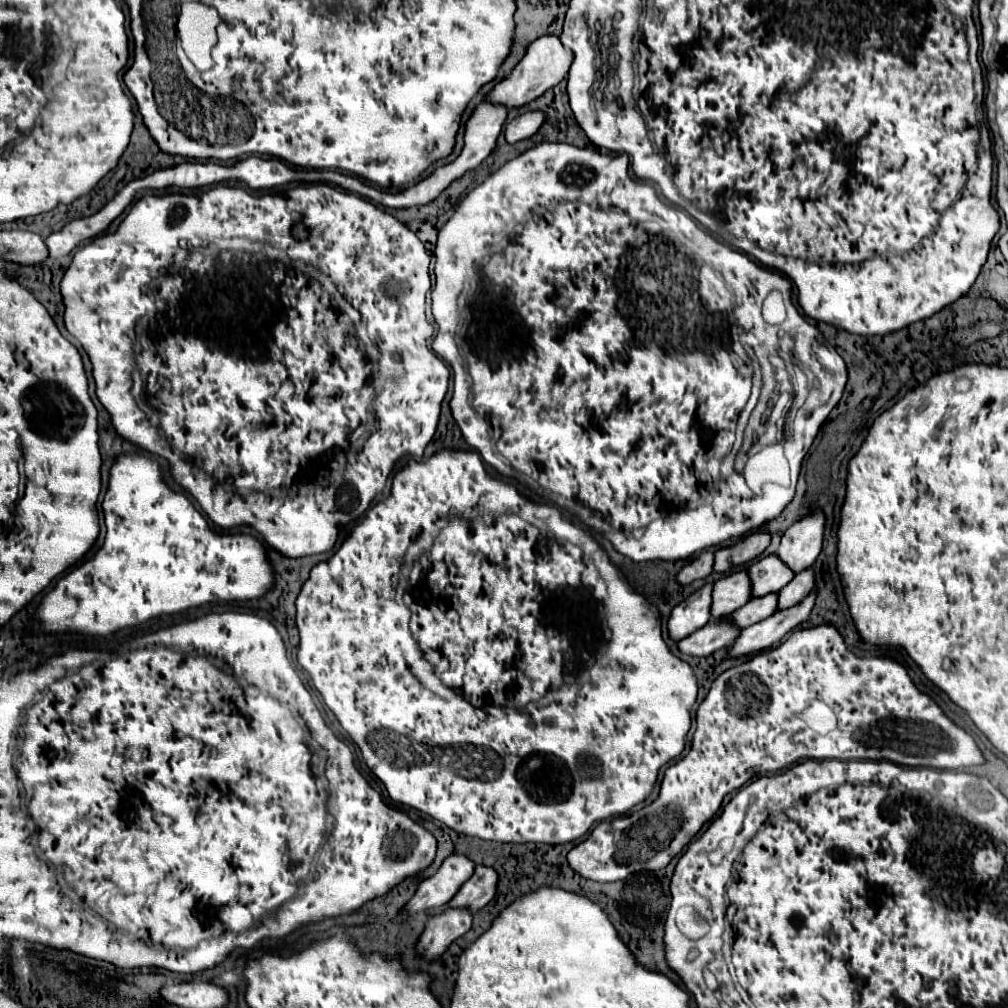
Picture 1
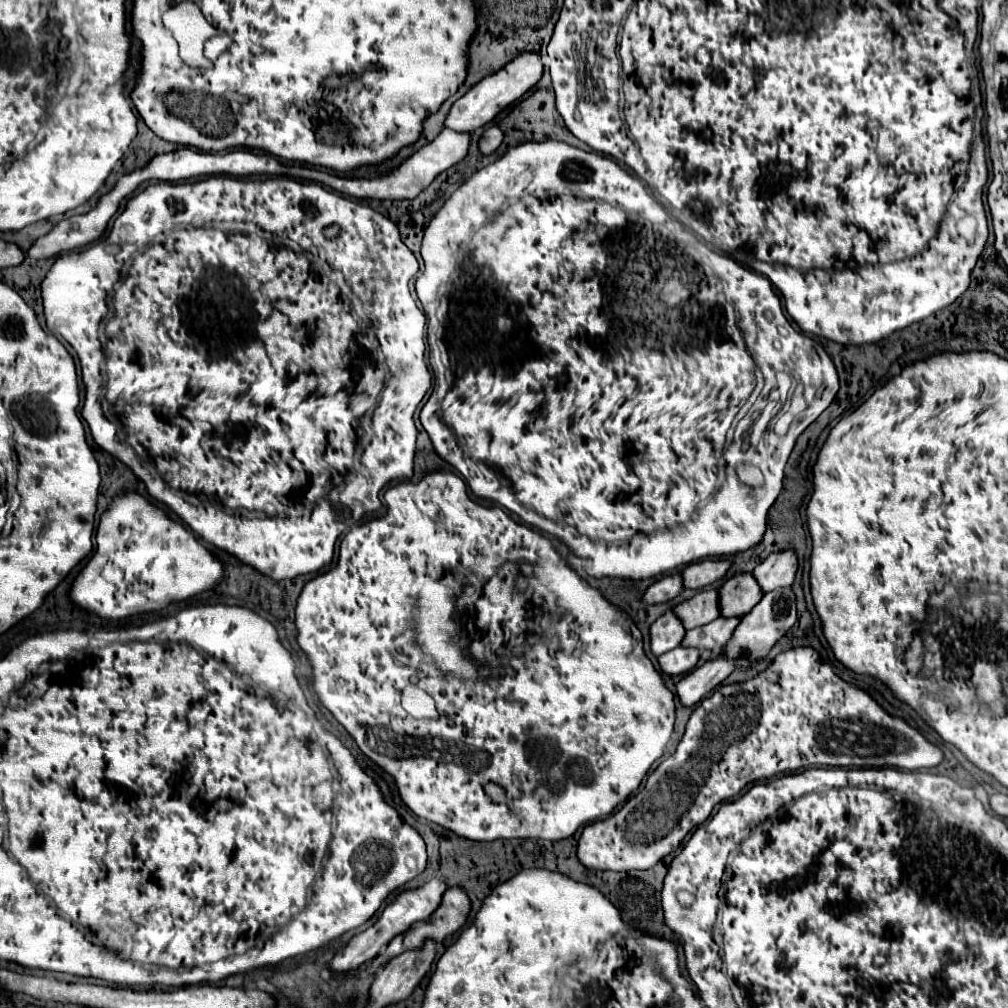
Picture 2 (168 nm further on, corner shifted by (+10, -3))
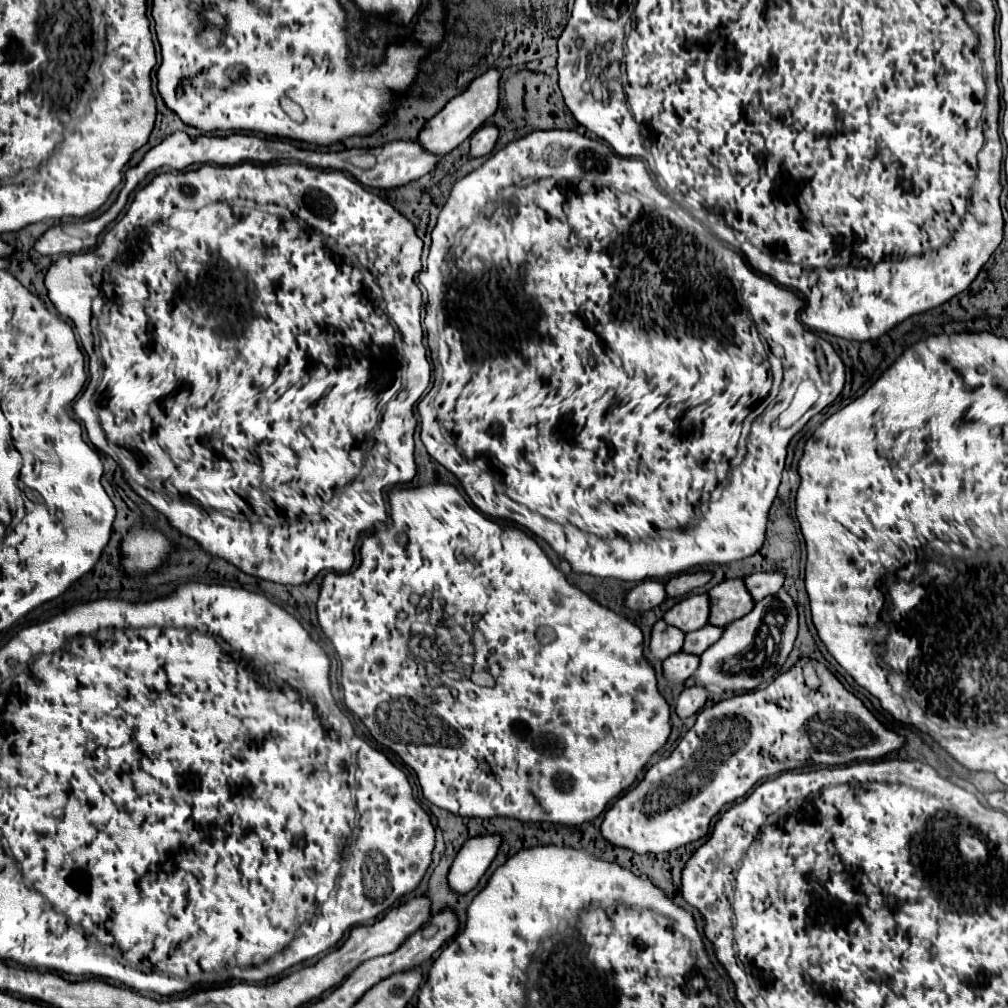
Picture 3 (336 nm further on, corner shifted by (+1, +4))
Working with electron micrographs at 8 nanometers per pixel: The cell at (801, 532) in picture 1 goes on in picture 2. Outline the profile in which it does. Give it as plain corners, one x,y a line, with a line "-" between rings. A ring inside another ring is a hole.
793,551
771,553
763,563
753,569
753,577
763,593
779,587
791,587
797,573
797,555

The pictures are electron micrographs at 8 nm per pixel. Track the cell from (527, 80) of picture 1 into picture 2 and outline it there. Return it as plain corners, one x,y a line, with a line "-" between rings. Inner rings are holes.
523,53
509,61
505,67
501,67
497,73
487,75
483,81
475,83
461,99
457,99
445,117
443,127
451,129
455,133
473,133
477,127
487,125
499,111
503,111
513,101
521,99
543,75
543,63
537,53

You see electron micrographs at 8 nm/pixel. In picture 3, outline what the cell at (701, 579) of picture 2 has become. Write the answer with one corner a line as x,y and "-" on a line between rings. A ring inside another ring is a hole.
694,572
694,574
678,574
678,576
672,576
668,582
666,582
666,592
668,592
668,598
678,598
678,596
686,596
692,588
698,588
698,586
704,586
708,584
712,578
712,572

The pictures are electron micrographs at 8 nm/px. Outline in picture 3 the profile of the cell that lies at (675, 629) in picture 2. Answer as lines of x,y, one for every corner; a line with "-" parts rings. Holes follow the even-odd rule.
658,620
652,628
652,636
650,636
650,650
656,658
664,660
676,652
682,650
684,644
684,632
668,626
664,620

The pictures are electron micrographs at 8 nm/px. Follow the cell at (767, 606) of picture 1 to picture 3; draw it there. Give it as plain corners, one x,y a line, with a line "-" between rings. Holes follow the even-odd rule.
706,624
704,628
686,634
686,640
684,640
682,650
688,652
688,654
698,654
698,656
700,656
700,654
702,654
704,650
708,650
722,634
724,634
724,628

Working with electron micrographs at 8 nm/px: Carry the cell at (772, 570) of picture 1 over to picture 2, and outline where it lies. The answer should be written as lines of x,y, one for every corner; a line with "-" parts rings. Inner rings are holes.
737,573
719,587
719,611
723,617
743,617
761,597
751,573

